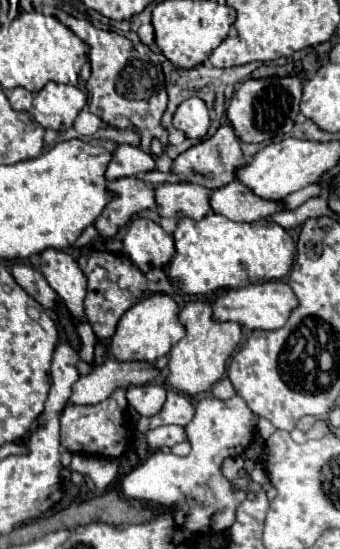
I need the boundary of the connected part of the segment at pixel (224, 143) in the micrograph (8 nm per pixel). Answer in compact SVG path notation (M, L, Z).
M222 125L210 139L206 139L206 141L190 147L182 155L178 155L174 159L174 163L172 163L172 167L170 167L168 173L152 169L152 171L140 175L140 179L146 181L146 183L152 183L152 185L188 181L188 183L196 183L196 185L202 185L202 187L208 187L208 189L216 189L216 187L222 187L226 183L230 183L234 179L234 171L242 163L244 163L244 157L242 157L240 145L238 145L238 137L234 135L234 129L230 125Z

